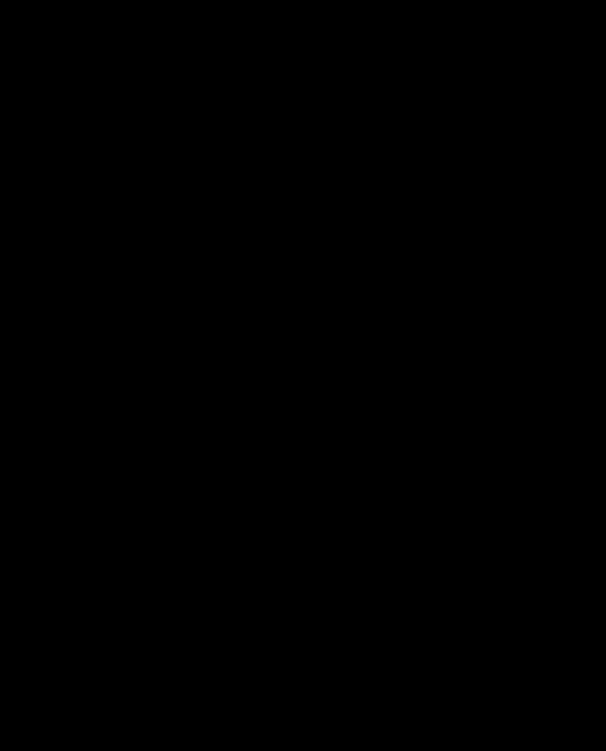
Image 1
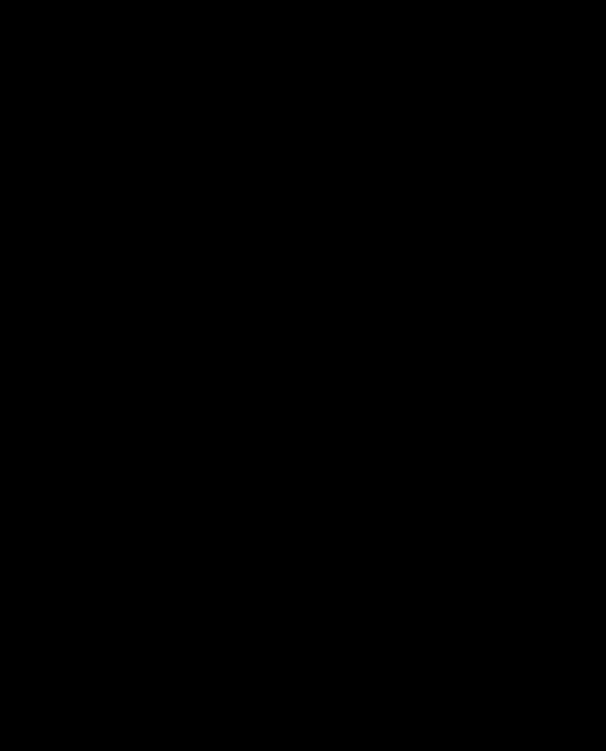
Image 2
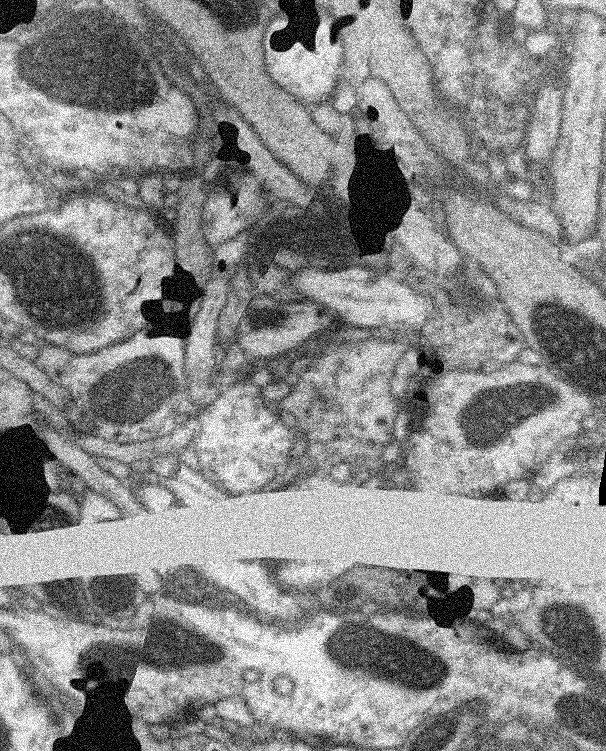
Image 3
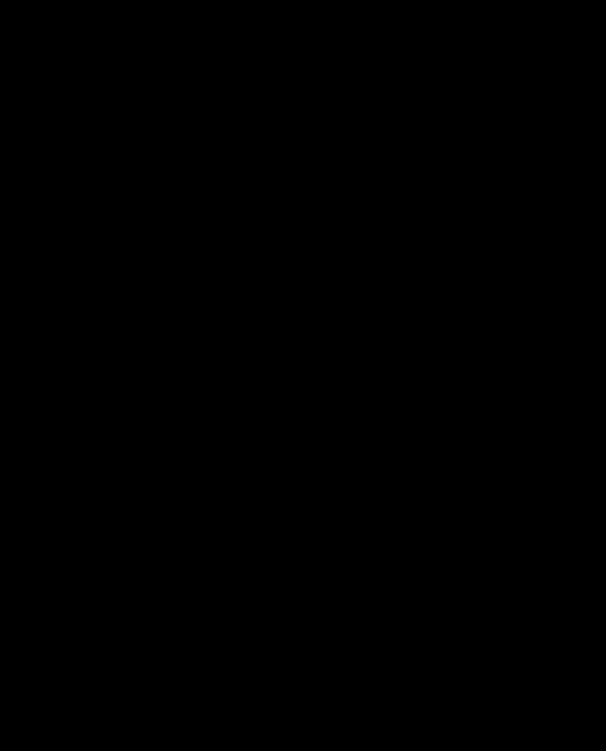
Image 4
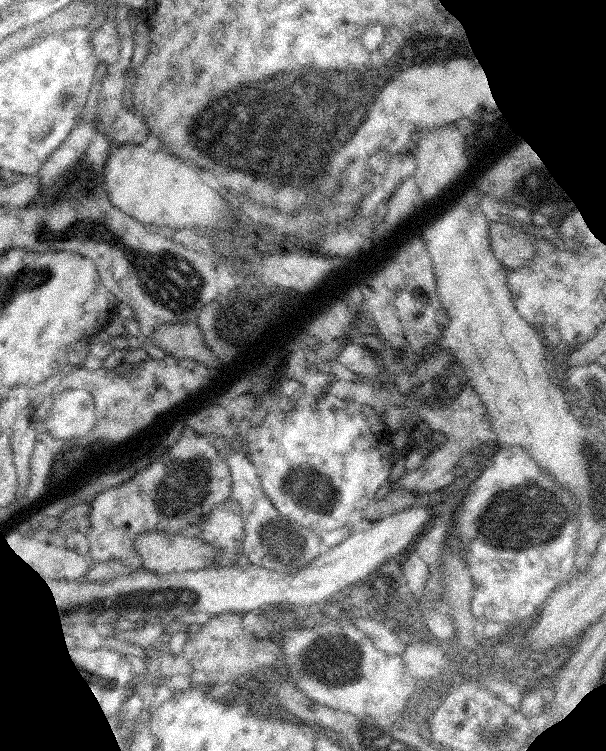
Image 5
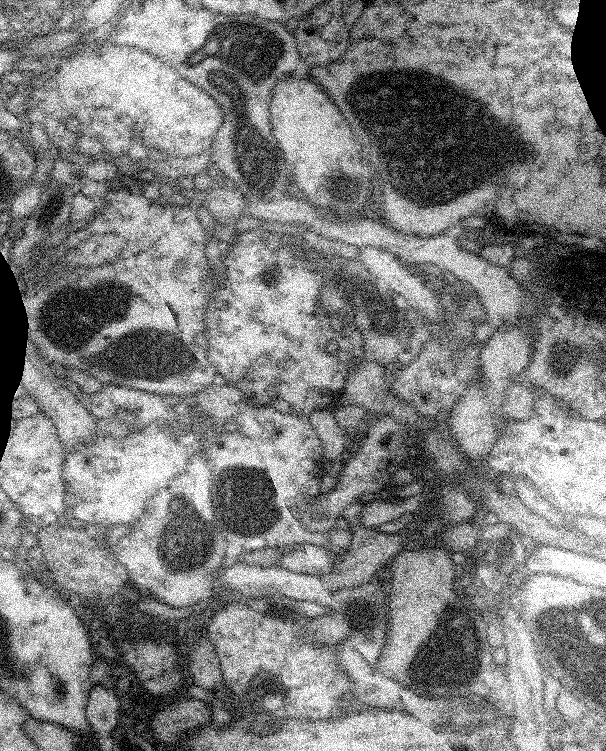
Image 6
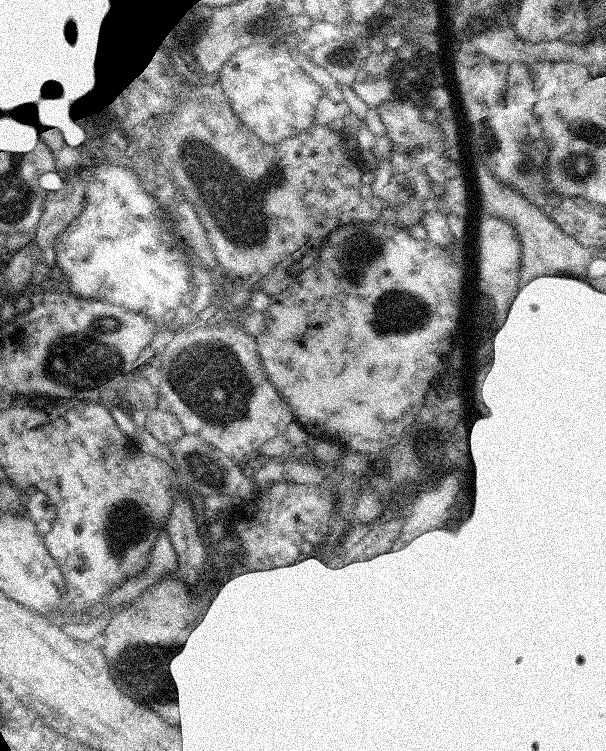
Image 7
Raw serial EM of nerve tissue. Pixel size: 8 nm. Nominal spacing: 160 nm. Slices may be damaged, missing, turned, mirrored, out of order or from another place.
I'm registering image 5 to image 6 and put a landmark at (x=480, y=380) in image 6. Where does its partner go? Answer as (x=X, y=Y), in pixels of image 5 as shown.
(x=439, y=241)

